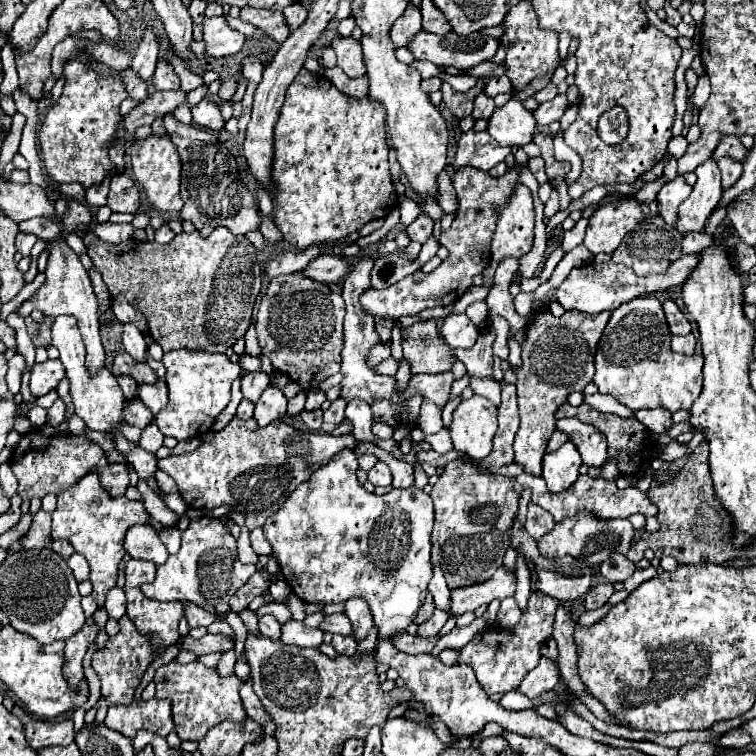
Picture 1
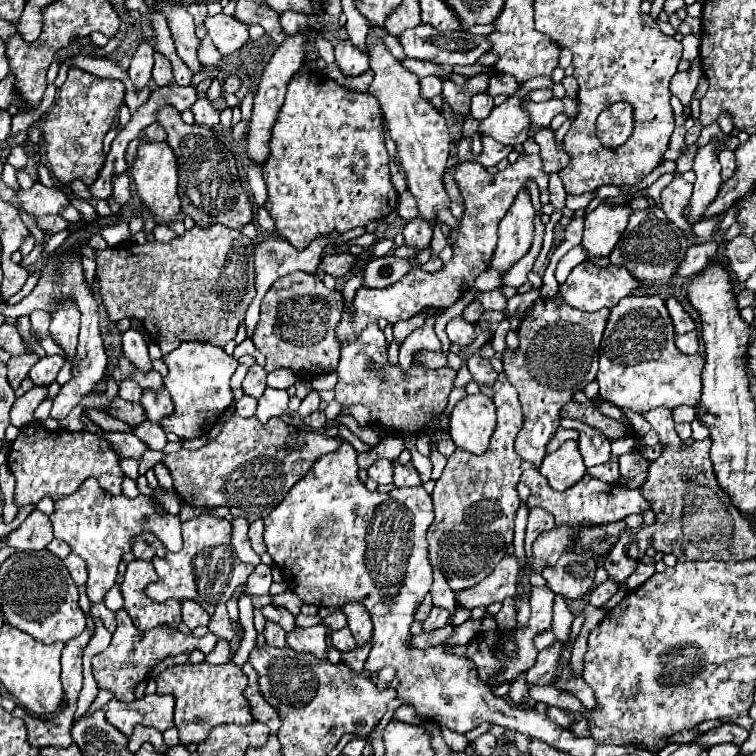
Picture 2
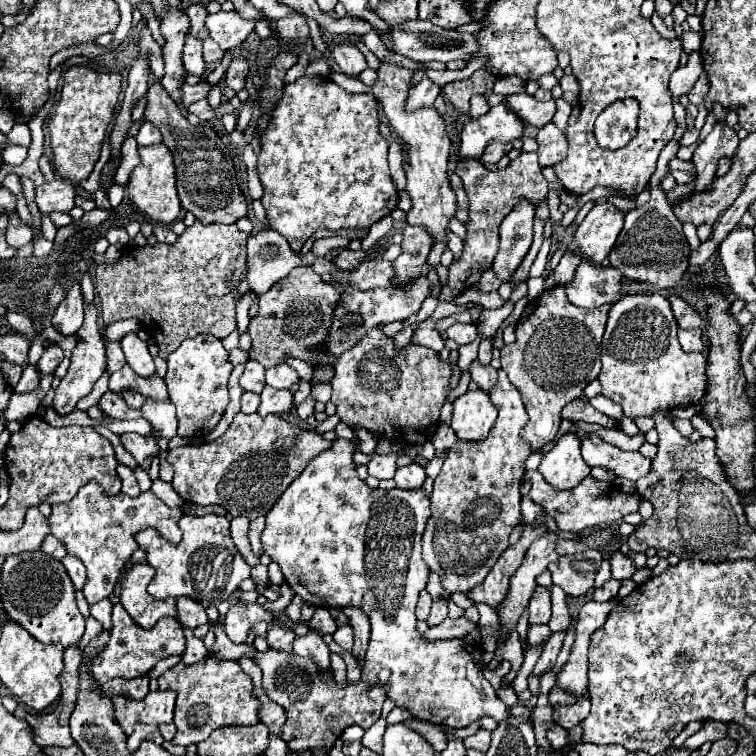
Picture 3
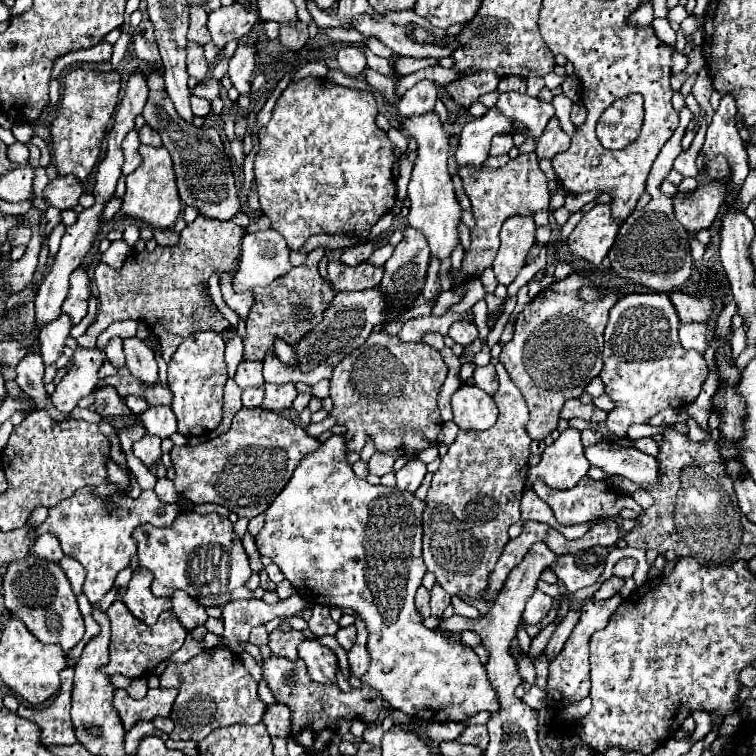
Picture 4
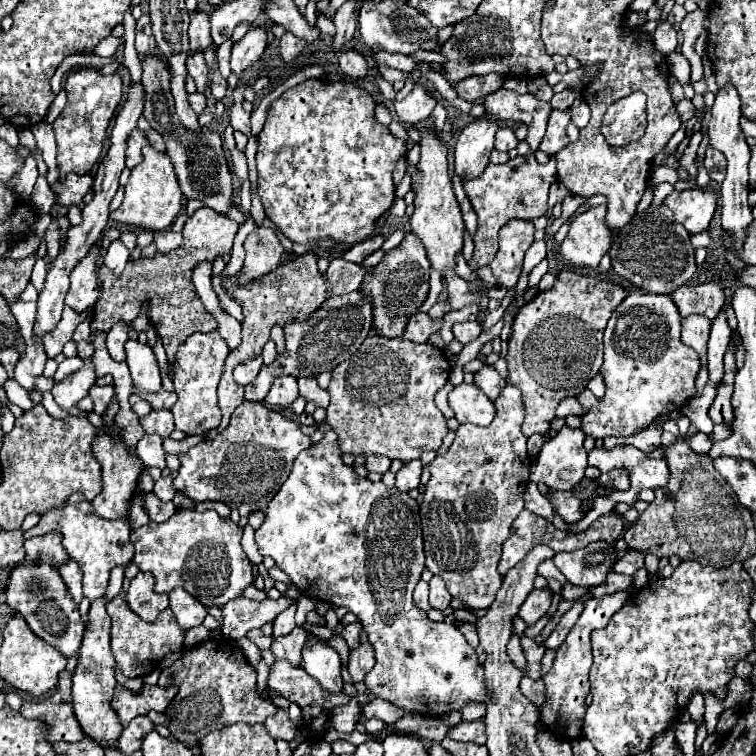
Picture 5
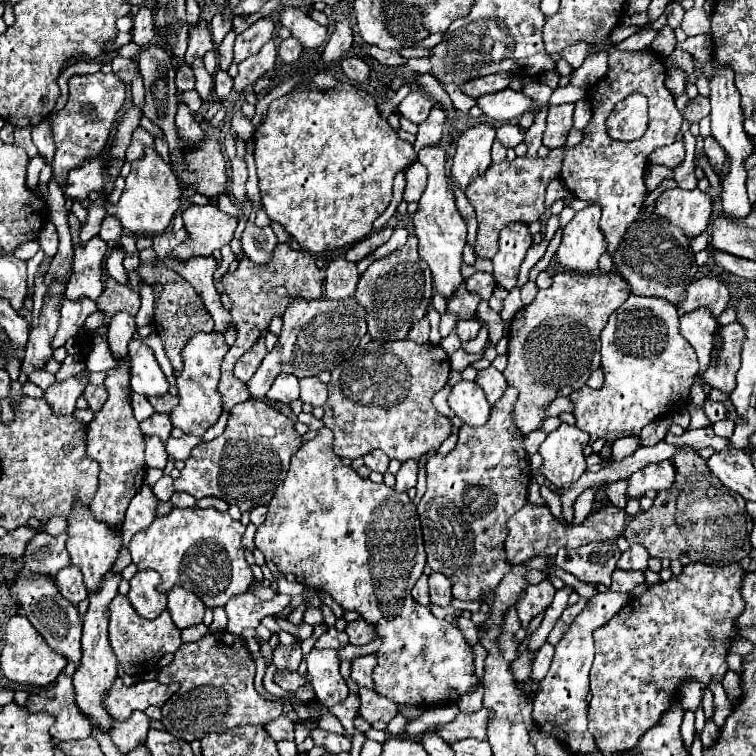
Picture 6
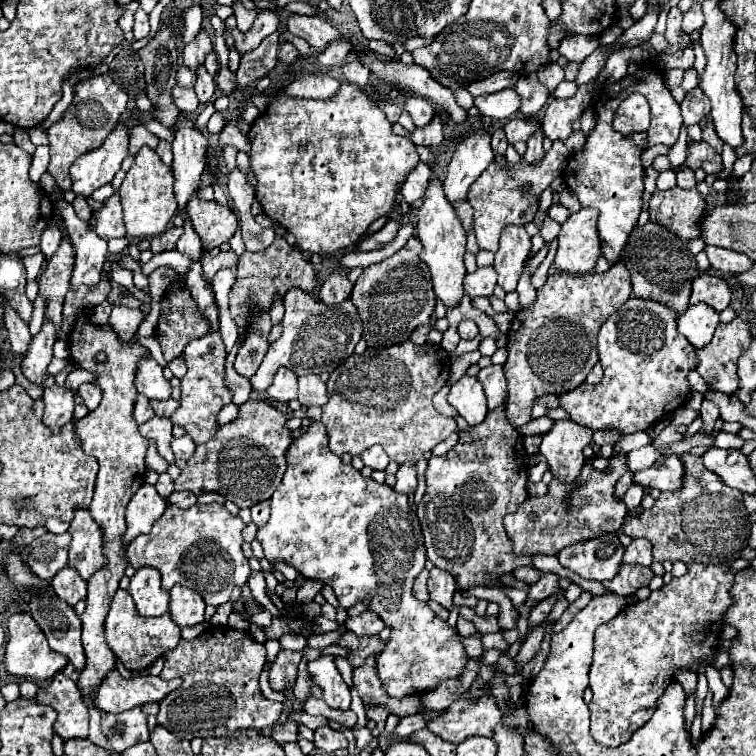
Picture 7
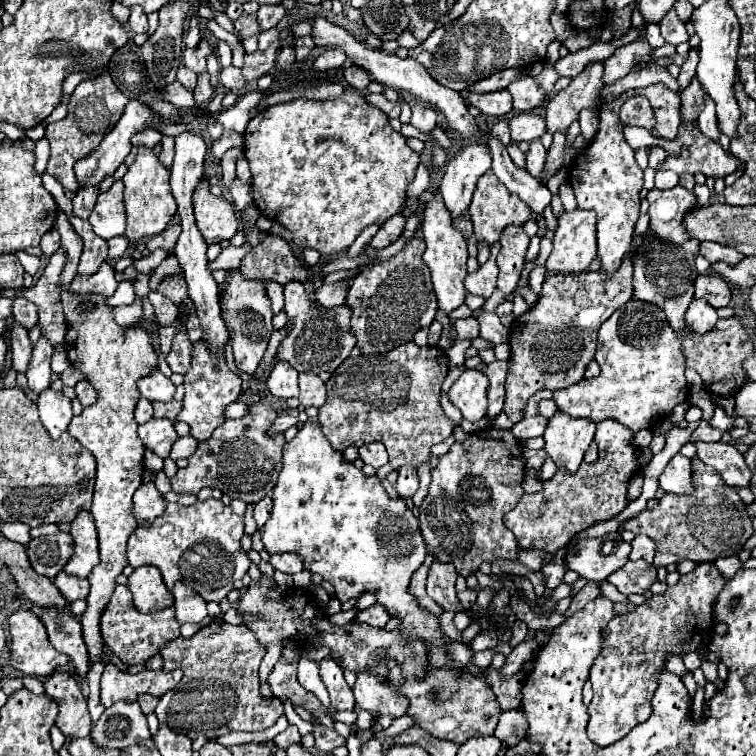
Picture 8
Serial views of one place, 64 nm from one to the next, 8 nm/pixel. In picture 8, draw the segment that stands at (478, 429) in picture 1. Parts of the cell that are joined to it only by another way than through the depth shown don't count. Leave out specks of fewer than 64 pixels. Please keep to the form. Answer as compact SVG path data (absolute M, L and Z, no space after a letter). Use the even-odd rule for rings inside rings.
M466 368L460 374L460 378L452 384L448 398L464 414L466 420L478 422L482 416L486 416L488 406L486 388L488 388L486 374L480 370Z

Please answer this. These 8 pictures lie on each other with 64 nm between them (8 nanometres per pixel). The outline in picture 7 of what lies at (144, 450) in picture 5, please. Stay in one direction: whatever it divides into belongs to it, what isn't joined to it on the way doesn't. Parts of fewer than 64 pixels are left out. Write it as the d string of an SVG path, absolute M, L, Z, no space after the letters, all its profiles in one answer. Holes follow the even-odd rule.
M148 442L146 466L148 466L148 470L154 470L154 472L166 472L166 468L168 468L168 462L158 454L158 450L156 450L154 442Z

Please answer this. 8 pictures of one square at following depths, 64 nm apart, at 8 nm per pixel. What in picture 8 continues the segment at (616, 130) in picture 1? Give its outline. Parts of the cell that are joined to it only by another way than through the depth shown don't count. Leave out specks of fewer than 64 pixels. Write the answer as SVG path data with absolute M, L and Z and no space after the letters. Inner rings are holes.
M630 98L628 102L624 102L622 112L624 116L628 116L628 118L622 118L624 124L642 126L648 132L654 130L654 108L650 108L650 102L646 98Z

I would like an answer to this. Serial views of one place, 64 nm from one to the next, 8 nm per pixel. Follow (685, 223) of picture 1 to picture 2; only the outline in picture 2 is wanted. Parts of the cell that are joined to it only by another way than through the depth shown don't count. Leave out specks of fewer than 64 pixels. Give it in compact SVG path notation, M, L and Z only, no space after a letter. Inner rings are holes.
M712 136L712 140L698 148L696 158L694 158L694 172L696 172L696 182L694 182L694 192L690 198L690 214L688 220L694 224L700 220L708 204L716 198L718 188L722 184L720 178L720 164L718 164L718 148L720 138Z

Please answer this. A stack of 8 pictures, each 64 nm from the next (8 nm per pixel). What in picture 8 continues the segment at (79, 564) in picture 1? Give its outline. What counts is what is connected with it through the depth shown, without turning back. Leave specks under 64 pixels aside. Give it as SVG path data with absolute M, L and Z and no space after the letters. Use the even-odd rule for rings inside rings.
M60 572L60 574L54 578L54 584L56 584L58 590L64 594L64 598L70 600L70 602L80 600L80 598L86 598L86 596L88 596L88 590L90 590L90 582L88 582L86 578L66 576L64 572Z

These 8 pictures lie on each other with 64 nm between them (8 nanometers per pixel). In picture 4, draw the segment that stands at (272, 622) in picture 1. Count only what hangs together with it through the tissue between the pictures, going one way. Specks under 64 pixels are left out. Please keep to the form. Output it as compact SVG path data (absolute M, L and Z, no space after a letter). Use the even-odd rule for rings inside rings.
M274 630L270 634L270 650L276 656L284 656L288 660L298 660L298 644L304 640L306 636L300 630L290 630L290 632L280 632Z

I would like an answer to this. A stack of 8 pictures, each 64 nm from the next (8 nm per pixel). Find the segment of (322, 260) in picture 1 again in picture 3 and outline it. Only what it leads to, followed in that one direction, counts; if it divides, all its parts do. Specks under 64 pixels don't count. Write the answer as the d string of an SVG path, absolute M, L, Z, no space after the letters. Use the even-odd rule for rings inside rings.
M342 250L338 256L336 256L336 266L340 268L340 270L354 270L354 268L358 268L358 264L360 262L364 262L364 258L366 258L368 254L364 252L364 250L358 250L358 252L354 252L354 250Z

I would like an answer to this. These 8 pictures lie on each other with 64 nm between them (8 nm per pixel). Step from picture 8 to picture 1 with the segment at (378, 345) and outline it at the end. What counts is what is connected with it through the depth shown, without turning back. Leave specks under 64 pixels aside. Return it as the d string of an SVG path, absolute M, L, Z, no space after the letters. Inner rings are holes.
M420 214L410 226L406 226L406 234L412 242L424 244L432 236L432 226L434 226L432 218L426 216L426 214Z

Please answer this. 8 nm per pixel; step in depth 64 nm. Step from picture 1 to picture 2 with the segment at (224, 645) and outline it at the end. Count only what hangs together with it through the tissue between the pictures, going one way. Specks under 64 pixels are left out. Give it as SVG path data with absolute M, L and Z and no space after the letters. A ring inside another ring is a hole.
M118 610L116 612L116 632L112 634L112 642L110 646L96 654L92 658L92 672L94 678L98 682L98 688L108 688L114 692L114 698L122 700L122 702L132 702L134 700L134 686L146 678L146 674L154 668L154 664L158 664L160 660L164 660L166 656L174 656L174 654L184 654L190 652L194 648L200 648L204 654L208 654L214 646L216 646L216 636L212 632L208 632L204 638L194 638L194 636L186 636L180 630L174 628L166 628L166 626L158 626L150 632L140 632L126 610Z

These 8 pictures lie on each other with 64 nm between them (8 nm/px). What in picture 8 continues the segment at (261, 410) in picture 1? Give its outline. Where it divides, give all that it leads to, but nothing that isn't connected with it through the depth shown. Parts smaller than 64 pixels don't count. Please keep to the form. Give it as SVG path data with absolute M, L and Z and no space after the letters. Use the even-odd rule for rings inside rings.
M278 362L274 366L274 370L268 376L266 386L274 396L280 396L280 398L290 398L290 396L298 396L300 394L298 372L286 362Z

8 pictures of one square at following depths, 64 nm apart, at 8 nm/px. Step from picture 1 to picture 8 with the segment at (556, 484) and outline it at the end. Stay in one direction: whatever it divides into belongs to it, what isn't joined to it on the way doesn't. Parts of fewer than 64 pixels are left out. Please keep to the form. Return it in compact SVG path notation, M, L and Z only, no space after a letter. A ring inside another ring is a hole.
M556 412L544 432L544 450L556 462L570 472L576 472L586 448L592 444L596 424L592 420L574 420L564 412Z

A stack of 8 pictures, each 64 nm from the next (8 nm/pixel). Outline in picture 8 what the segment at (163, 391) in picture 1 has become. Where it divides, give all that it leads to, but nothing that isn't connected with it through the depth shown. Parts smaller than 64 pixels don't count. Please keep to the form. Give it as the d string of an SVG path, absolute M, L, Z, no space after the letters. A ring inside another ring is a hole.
M156 418L138 426L138 436L142 438L144 446L150 448L160 458L168 458L170 448L178 438L174 424L170 420L156 420Z

